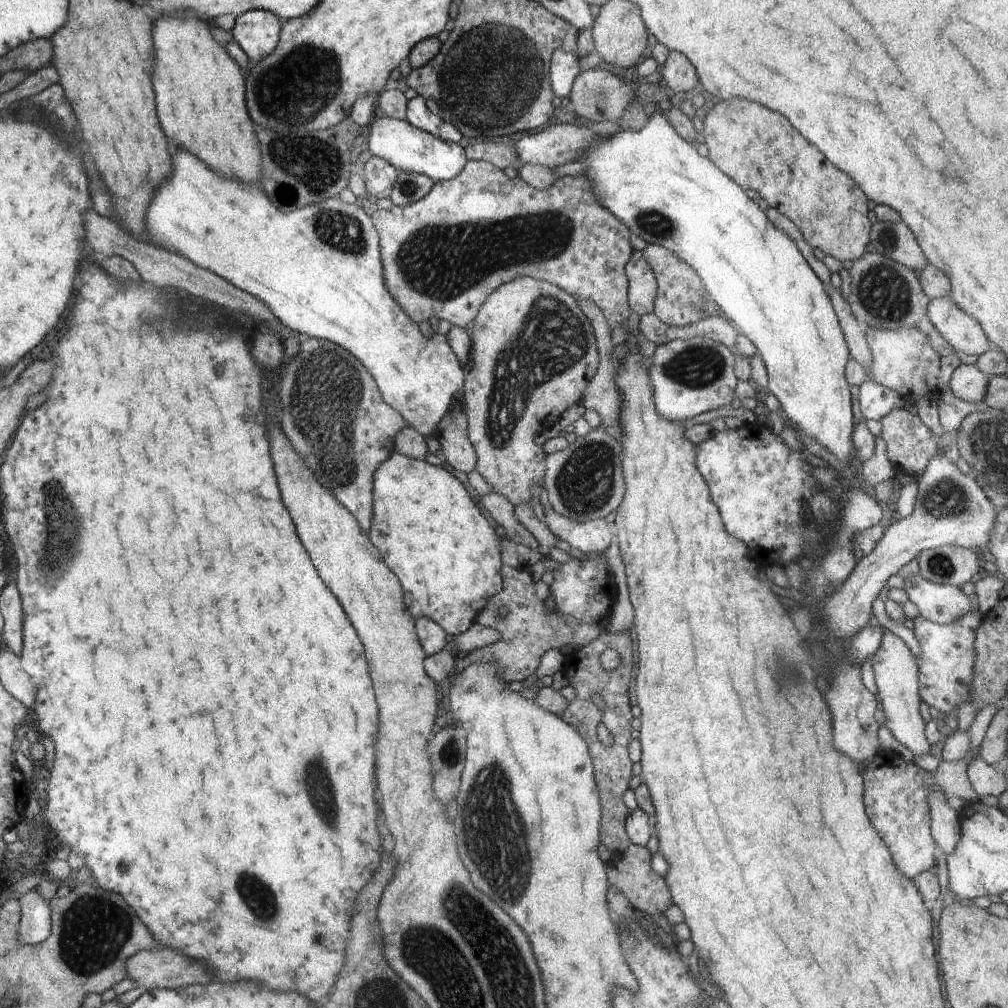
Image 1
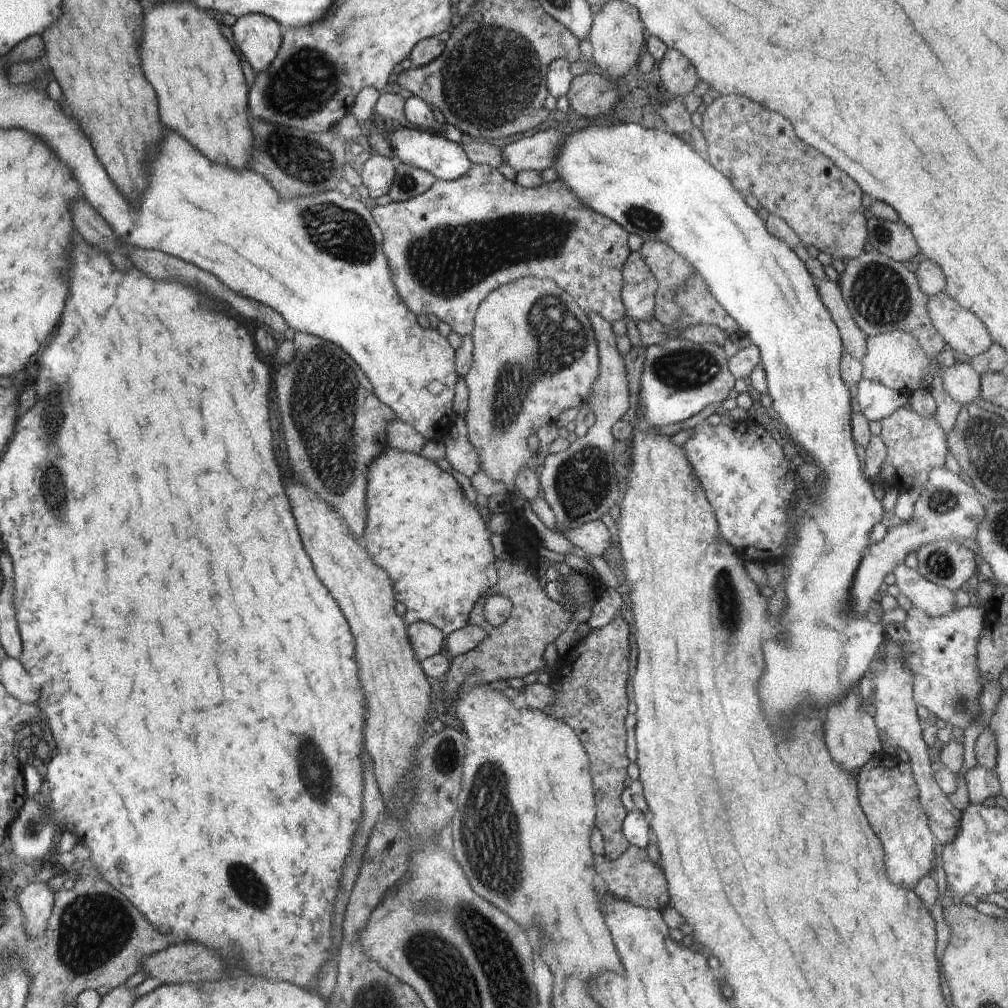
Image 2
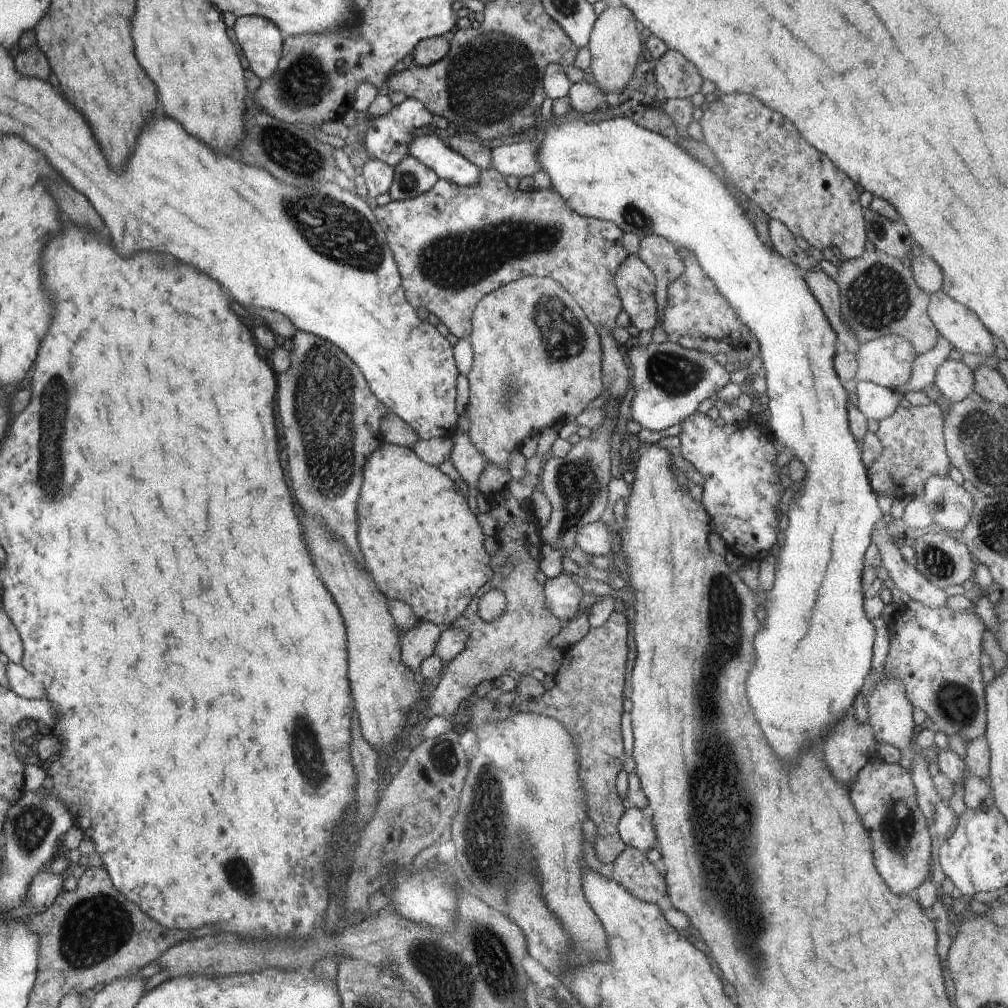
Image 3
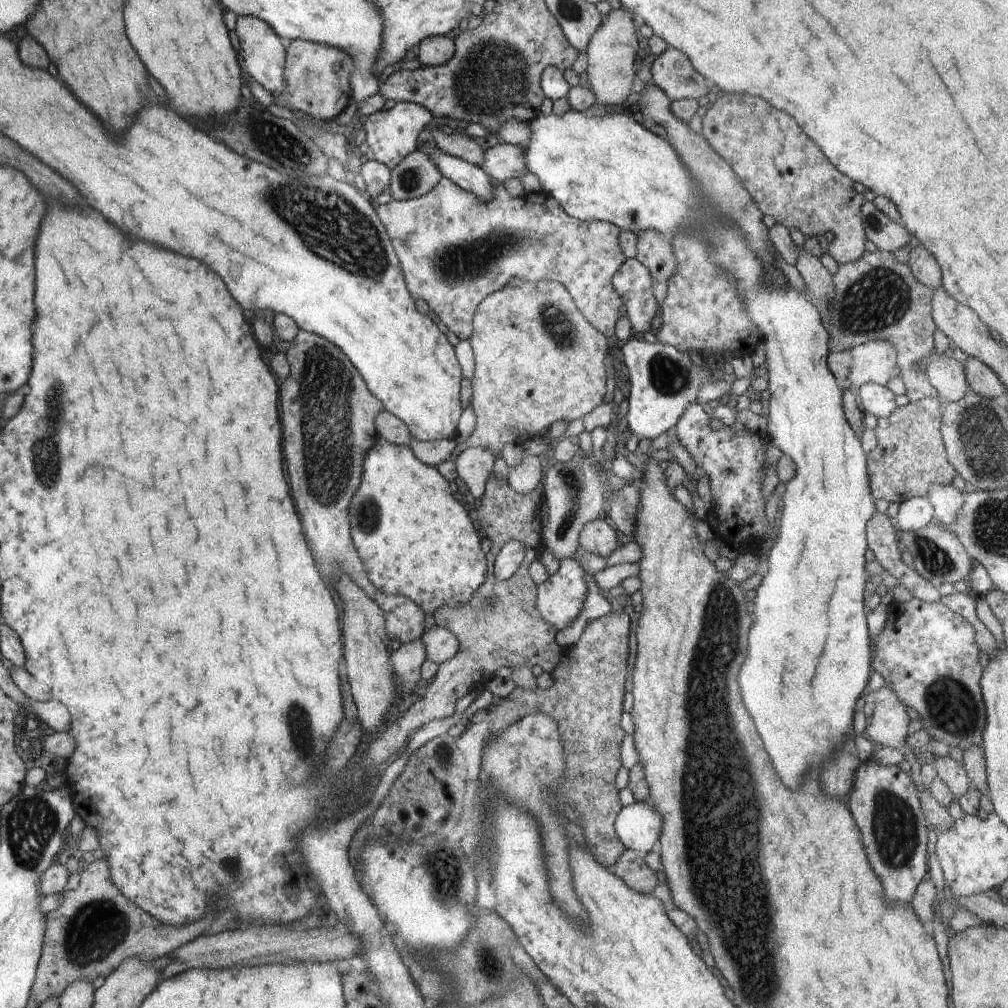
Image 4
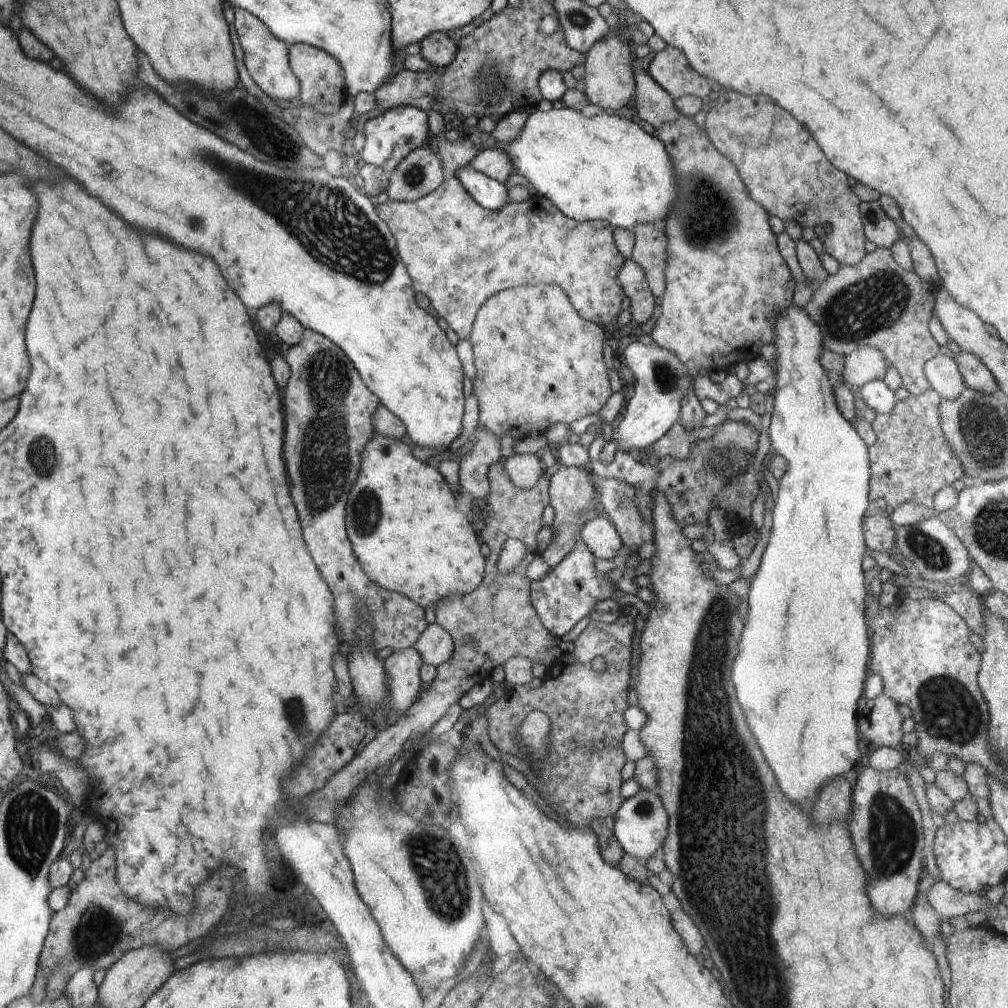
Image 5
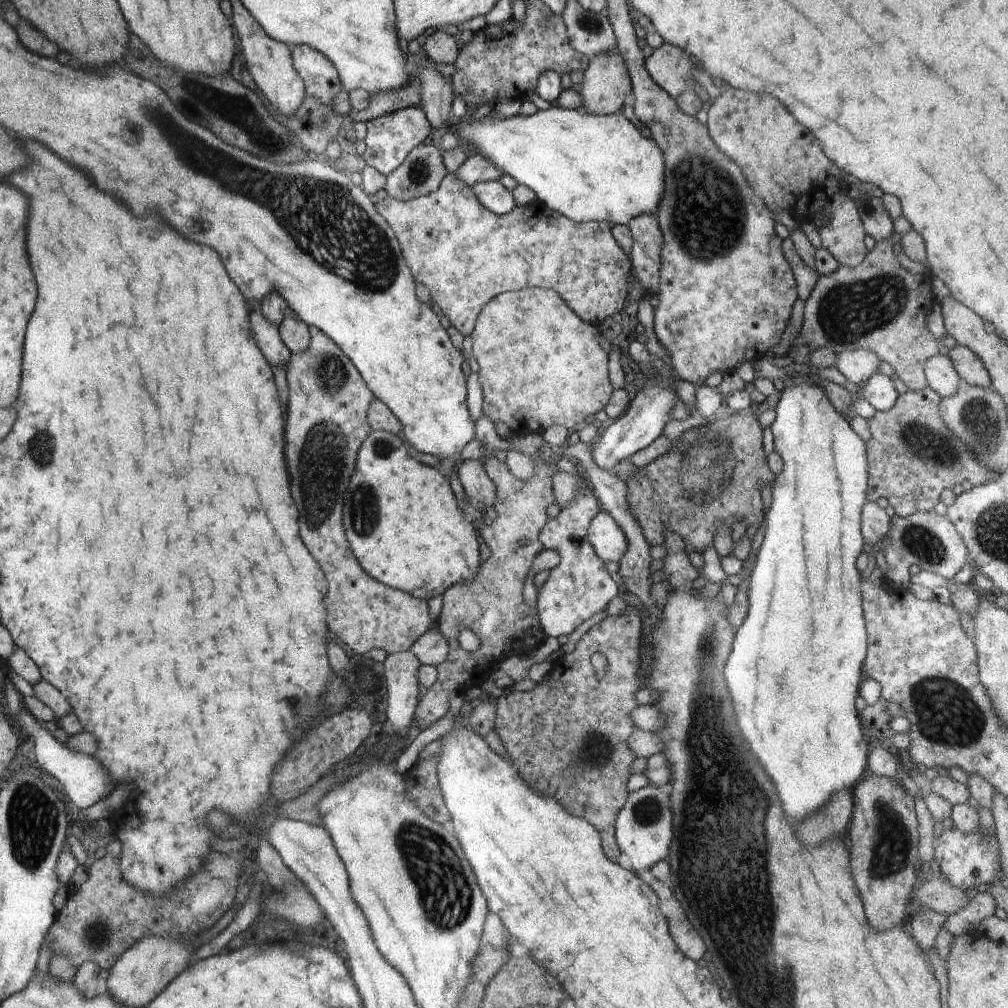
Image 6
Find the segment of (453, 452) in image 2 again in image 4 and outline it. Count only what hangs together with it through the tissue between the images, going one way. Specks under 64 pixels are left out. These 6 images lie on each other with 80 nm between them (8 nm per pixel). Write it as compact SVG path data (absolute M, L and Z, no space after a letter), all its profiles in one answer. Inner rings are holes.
M468 447L455 459L458 476L466 482L473 498L482 498L485 484L493 474L496 457L486 447Z

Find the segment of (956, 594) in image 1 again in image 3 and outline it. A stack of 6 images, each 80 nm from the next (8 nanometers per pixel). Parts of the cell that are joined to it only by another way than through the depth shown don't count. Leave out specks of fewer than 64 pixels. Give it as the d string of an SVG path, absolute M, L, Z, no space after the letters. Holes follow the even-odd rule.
M876 525L871 539L880 552L881 566L889 572L889 578L898 590L928 608L948 607L945 591L926 580L915 567L904 561L900 555L900 546L894 542L896 535L891 527Z

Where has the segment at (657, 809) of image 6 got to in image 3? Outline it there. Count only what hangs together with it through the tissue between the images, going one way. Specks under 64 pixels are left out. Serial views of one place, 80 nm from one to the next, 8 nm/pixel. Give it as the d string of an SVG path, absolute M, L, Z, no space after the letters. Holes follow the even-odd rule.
M641 806L625 809L617 826L619 835L628 847L634 847L646 854L655 848L656 835L652 823L646 820Z

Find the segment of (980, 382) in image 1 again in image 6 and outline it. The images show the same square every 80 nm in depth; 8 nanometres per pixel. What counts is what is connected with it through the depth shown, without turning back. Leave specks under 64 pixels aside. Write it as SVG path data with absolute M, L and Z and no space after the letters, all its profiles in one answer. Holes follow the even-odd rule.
M942 354L930 358L925 363L923 372L926 382L928 382L928 387L932 388L941 398L954 396L963 382L952 367L950 358L942 356Z

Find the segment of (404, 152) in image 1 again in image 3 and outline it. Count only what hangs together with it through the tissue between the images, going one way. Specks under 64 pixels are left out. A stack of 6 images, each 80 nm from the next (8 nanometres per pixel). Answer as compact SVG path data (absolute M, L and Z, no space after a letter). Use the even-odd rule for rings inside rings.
M414 135L407 154L432 169L438 179L464 186L472 186L479 181L481 169L435 135Z

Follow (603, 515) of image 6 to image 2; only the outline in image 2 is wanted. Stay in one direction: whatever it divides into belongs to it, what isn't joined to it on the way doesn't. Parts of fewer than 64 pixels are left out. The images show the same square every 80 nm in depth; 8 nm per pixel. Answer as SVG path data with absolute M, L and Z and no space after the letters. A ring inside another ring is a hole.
M602 519L587 522L564 533L573 546L578 546L592 556L601 557L606 548L610 546L611 535L606 525L602 523Z

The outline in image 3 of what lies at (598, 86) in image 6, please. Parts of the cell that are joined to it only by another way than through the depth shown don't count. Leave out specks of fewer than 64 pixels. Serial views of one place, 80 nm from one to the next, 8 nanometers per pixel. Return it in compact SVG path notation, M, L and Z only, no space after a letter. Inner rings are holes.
M627 6L607 7L595 20L587 47L591 52L588 75L606 94L607 100L614 101L616 90L624 92L629 88L638 61L642 59L642 41L638 20Z

